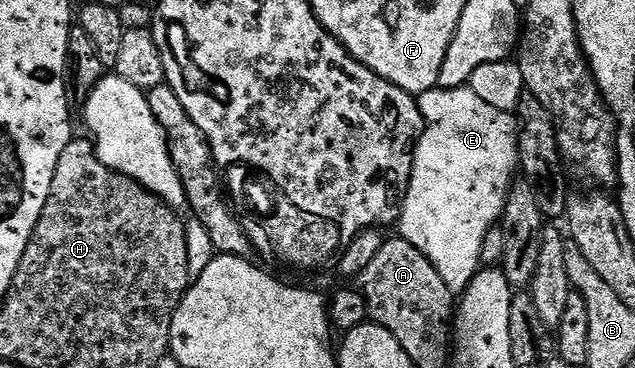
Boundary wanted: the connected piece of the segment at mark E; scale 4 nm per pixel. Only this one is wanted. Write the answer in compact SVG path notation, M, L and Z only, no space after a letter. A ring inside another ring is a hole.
M439 88L427 90L425 94L419 95L418 101L420 111L424 117L424 129L421 130L416 143L416 153L412 155L412 175L408 181L408 190L404 193L404 205L400 208L400 217L398 219L400 230L398 230L398 234L399 237L405 238L410 244L414 244L414 248L418 248L418 252L422 252L422 256L426 256L426 260L430 260L430 264L434 264L434 268L438 268L442 280L446 280L446 288L450 288L453 295L460 296L463 295L464 289L468 287L477 270L481 269L480 253L482 252L482 240L485 239L486 232L501 221L504 213L508 190L518 174L520 132L515 117L509 111L499 110L491 106L491 104L485 104L480 97L474 96L474 92L467 88L459 90L441 90Z

